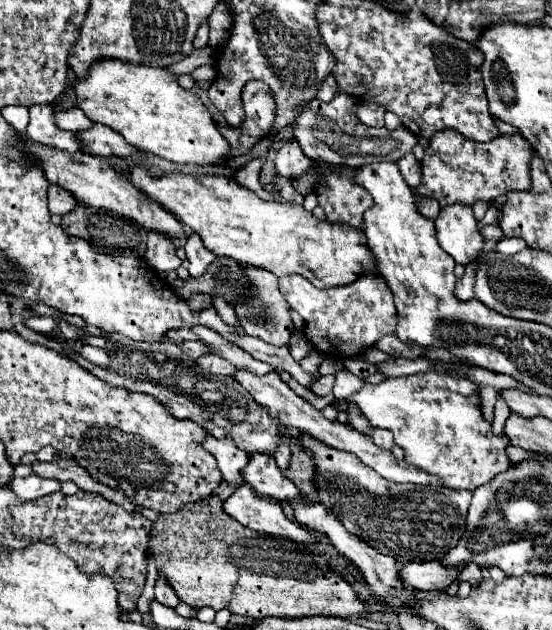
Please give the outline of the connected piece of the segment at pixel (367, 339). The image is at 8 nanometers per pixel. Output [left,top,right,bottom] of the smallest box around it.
[279,274,397,358]

